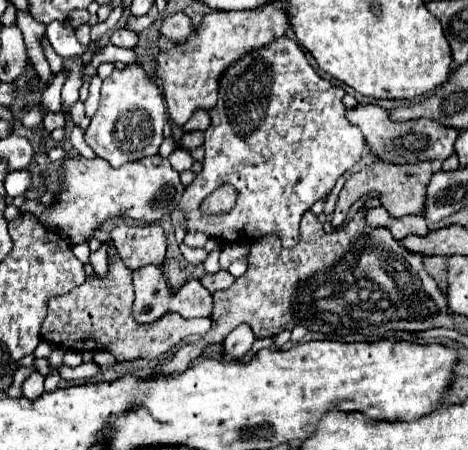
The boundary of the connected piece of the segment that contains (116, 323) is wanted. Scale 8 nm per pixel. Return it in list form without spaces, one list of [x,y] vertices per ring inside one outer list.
[[[109,249],[109,273],[105,279],[87,277],[79,289],[73,289],[67,295],[53,297],[49,301],[49,313],[43,321],[41,337],[49,343],[61,345],[65,349],[75,351],[95,351],[103,349],[115,355],[117,361],[127,359],[155,359],[175,347],[181,337],[187,335],[205,335],[211,331],[211,317],[201,319],[181,319],[179,313],[167,313],[159,321],[151,325],[139,325],[131,319],[131,303],[133,303],[133,281],[131,269],[127,269],[115,249]]]

